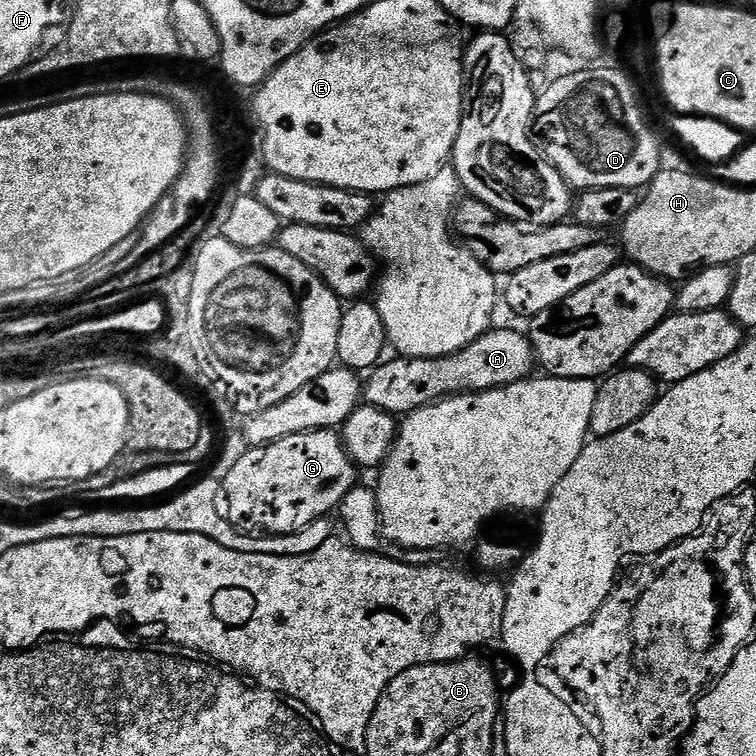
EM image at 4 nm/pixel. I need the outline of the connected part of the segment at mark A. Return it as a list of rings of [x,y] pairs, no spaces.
[[[499,326],[489,328],[474,342],[470,342],[470,346],[449,356],[414,358],[397,355],[395,359],[388,358],[377,364],[367,373],[368,380],[366,376],[362,384],[363,403],[389,412],[395,418],[408,416],[411,412],[417,412],[418,409],[428,404],[435,404],[445,396],[459,396],[469,392],[489,392],[495,388],[505,388],[514,382],[522,382],[533,375],[532,367],[535,369],[538,364],[536,351],[523,331],[515,332],[512,328],[499,328]]]

